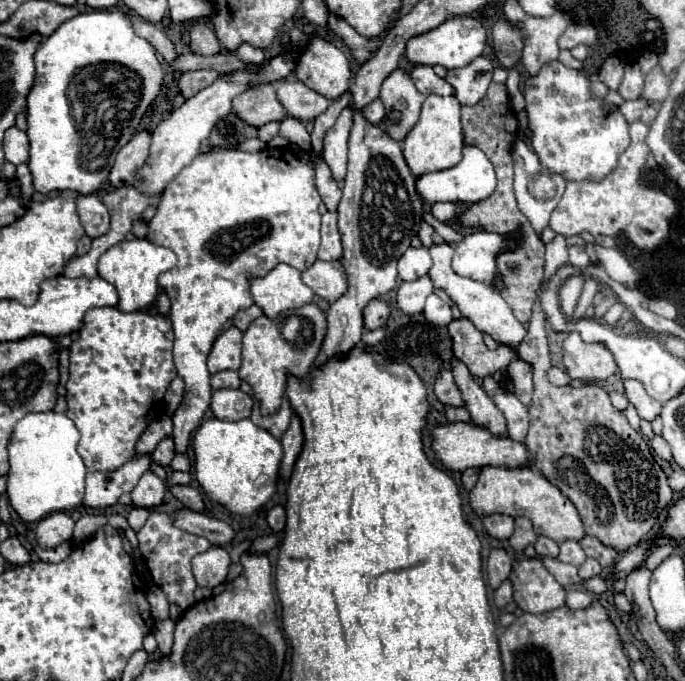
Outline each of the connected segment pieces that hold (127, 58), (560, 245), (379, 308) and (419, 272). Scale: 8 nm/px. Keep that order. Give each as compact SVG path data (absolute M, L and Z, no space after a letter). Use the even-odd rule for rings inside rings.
M90 10L90 12L82 12L70 20L66 20L54 34L50 34L48 38L44 38L44 42L40 44L38 52L36 52L36 82L28 94L28 110L26 110L26 118L28 118L28 138L30 138L30 160L28 160L28 168L34 176L34 190L40 192L40 194L50 194L54 190L74 190L82 196L86 194L94 194L106 180L108 180L108 172L114 164L114 156L116 152L134 136L136 128L140 126L140 120L142 116L148 112L148 108L152 106L152 102L156 100L160 88L162 88L162 80L164 80L164 70L158 62L158 56L156 56L156 50L152 48L152 44L144 38L140 38L134 28L132 28L132 20L120 12L120 10ZM98 64L112 64L116 68L112 70L122 70L122 74L116 78L116 82L108 82L104 80L102 76L104 74L96 74L94 68Z
M556 236L550 244L546 244L546 266L544 266L542 284L546 284L558 272L558 268L562 268L566 264L568 264L566 238L564 236Z
M370 300L370 304L366 304L366 308L364 308L364 326L366 326L366 330L382 328L386 324L388 316L390 316L390 308L388 308L386 302Z
M408 248L398 260L398 276L402 280L418 280L420 276L428 274L432 266L432 258L428 248Z

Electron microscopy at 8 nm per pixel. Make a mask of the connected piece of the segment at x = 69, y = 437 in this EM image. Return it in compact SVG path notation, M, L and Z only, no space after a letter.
M40 412L26 414L14 428L8 444L10 472L6 494L12 508L24 522L38 522L52 512L68 512L82 504L86 466L76 452L80 432L66 414Z

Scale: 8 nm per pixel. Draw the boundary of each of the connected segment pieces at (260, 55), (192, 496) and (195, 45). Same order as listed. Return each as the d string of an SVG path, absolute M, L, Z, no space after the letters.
M242 44L236 52L224 52L224 54L234 54L234 56L238 56L240 60L244 60L244 62L248 62L248 64L262 64L262 62L266 60L264 50L254 48L254 46L250 46L250 44Z
M168 486L172 496L176 496L186 508L194 510L194 512L204 512L204 502L202 502L202 496L196 488L192 486Z
M204 22L192 24L192 28L190 28L190 52L200 54L200 56L214 56L214 54L222 52L218 38L208 24L204 24Z

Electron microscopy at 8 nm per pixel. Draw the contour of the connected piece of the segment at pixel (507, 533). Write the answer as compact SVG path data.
M494 514L494 516L486 516L484 518L484 528L492 538L498 540L506 540L512 536L514 532L514 518L510 516L502 516L502 514Z

